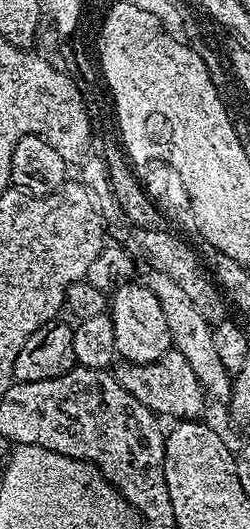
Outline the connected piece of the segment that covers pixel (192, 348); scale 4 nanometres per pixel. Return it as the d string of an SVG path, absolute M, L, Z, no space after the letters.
M152 270L148 274L146 285L161 302L162 311L166 314L166 326L170 326L173 349L180 352L182 358L186 358L186 362L190 362L190 370L194 370L198 382L211 399L213 396L216 400L231 401L234 380L228 367L218 358L218 350L214 346L212 333L213 325L201 315L177 281L162 272Z

